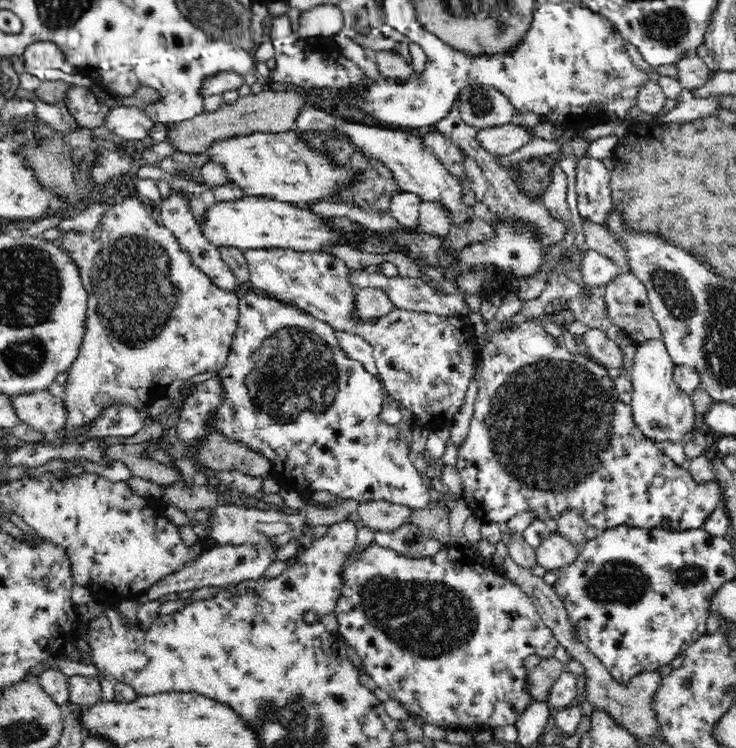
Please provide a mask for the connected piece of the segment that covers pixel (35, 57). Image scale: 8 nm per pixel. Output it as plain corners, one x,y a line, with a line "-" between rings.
30,42
23,50
23,57
28,66
58,68
66,73
72,72
72,65
66,62
62,51
51,42

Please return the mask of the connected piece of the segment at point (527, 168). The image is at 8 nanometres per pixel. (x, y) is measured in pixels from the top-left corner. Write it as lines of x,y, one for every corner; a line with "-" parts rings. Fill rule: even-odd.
553,156
528,158
512,167
514,187
520,195
524,195
530,203
541,202
551,183
552,175
557,164

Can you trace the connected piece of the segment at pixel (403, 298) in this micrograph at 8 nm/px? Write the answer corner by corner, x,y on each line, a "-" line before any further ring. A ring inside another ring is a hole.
346,268
346,279
352,290
356,289
376,289
390,299
394,309
410,312
430,312
440,315
451,315
452,317
468,317
470,313
468,305
461,297
452,294
439,295
421,279
410,277
388,277
383,273
368,273
362,269

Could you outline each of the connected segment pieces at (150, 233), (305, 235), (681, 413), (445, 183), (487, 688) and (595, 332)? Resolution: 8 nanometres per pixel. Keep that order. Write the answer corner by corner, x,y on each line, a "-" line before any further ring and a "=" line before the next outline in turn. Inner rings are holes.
124,189
118,200
100,214
92,230
66,228
53,241
78,269
80,282
87,292
82,342
77,358
67,369
66,390
61,398
66,414
61,432
67,441
92,437
92,428
96,428
96,422
108,408
128,406
137,412
147,412
152,405
152,392
200,372
218,372
230,355
238,324
239,298
216,286
194,264
193,256
177,236
150,215
151,209
133,189
=
243,196
236,200
216,201
206,207
204,218
200,222
196,222
196,225
198,225
200,236
206,238
210,245
218,248
226,246
226,248
238,248
243,251
250,248
291,248
292,250
312,252
327,250
329,244
340,239
338,233
326,231
320,225
319,217
312,211
295,204
278,202
268,197
=
648,338
638,345
630,378
634,398
629,405
644,435
658,444
662,440
683,442
685,435
698,425
699,415
695,413
691,398
681,392
673,380
675,366
662,338
=
303,104
296,110
297,128
317,128
318,130
337,130
347,134
356,146
368,151
368,155
382,161
395,174
395,179
401,192
412,193
420,202
440,203
444,207
451,227
469,227
472,222
472,208
464,202
464,189
462,180
448,171
448,164
442,163
433,152
422,145
418,136
412,135
407,129
395,127
371,127
370,125
348,124
343,120
336,120
326,110
317,109
311,105
=
375,540
366,546
364,550
352,548
346,554
346,560
342,562
342,588
340,596
336,600
334,612
339,624
338,633
355,648
361,657
361,662
365,670
371,675
374,682
381,689
384,689
389,698
400,701
409,714
416,714
423,718
425,722
446,727
460,727
470,729
471,727
491,727
512,726
518,718
518,714
532,702
532,697
524,691
524,678
526,670
522,661
530,654
539,654
541,657
553,656
557,641
553,638
552,631
546,628
537,608
532,603
532,599
522,589
504,574
495,569
495,565
490,560
484,560
468,549
449,546
434,556
430,557
407,557
392,548
384,548
=
590,328
582,334
582,352
606,368
621,369
622,354
618,345
603,330

